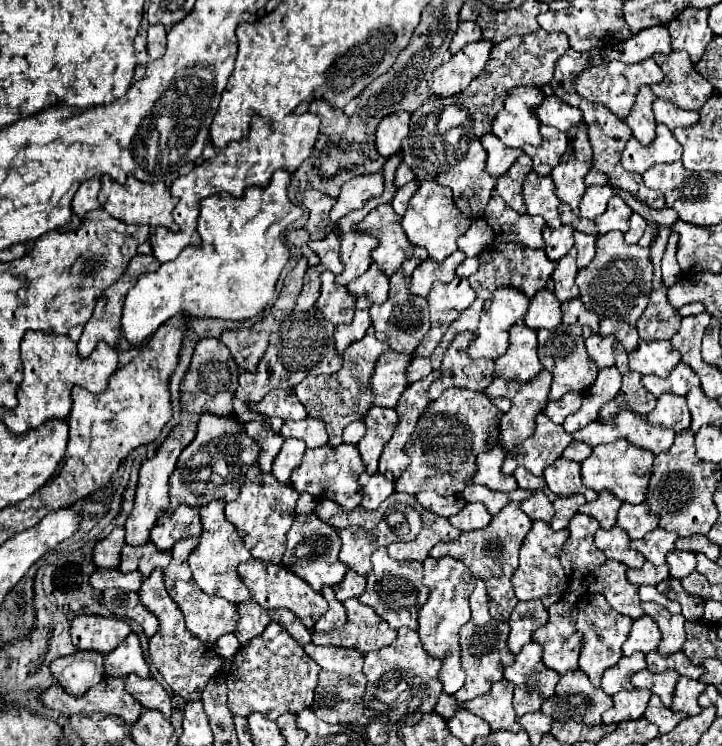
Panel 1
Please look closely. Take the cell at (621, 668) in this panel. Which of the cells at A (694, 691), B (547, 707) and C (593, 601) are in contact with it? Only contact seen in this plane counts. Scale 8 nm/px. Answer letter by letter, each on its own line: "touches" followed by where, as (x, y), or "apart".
A: apart
B: touches (605, 692)
C: touches (607, 668)

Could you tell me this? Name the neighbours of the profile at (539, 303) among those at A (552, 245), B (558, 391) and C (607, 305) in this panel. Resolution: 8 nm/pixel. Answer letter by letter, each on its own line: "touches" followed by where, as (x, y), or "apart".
A: apart
B: touches (548, 329)
C: apart

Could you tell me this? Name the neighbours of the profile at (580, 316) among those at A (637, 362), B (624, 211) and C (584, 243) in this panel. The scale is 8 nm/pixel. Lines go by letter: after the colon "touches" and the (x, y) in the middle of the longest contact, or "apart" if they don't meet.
A: apart
B: apart
C: apart

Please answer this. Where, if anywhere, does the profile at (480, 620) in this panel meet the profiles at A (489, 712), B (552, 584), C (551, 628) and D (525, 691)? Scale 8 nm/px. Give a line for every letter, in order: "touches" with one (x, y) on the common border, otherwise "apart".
A: touches (484, 693)
B: apart
C: apart
D: touches (507, 666)

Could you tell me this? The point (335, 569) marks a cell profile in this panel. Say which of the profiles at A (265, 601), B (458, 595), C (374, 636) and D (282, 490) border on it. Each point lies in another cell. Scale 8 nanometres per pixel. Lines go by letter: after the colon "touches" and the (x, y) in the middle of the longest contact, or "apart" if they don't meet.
A: touches (300, 578)
B: apart
C: apart
D: touches (286, 539)

